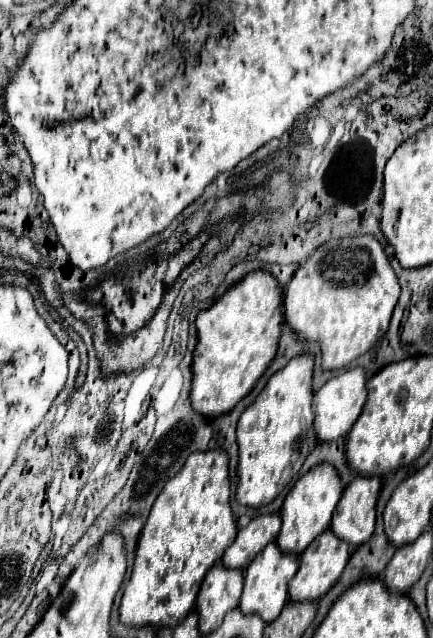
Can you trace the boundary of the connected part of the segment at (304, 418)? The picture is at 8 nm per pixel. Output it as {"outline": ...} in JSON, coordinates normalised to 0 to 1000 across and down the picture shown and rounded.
{"outline":[[[697,555],[674,561],[651,580],[642,580],[614,602],[614,608],[596,618],[596,624],[564,643],[564,649],[550,658],[550,762],[545,762],[545,784],[564,793],[614,793],[624,790],[665,759],[661,752],[674,752],[688,737],[697,734],[707,715],[730,702],[734,690],[721,671],[725,646],[721,646],[721,574],[725,558]]]}

